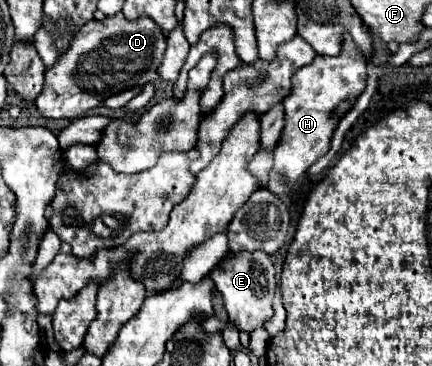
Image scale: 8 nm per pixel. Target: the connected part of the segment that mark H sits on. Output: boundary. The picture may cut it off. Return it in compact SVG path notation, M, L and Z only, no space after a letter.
M344 36L342 50L338 56L316 56L312 64L300 68L294 74L290 96L286 104L286 126L282 130L282 140L274 150L274 168L270 170L268 190L272 194L286 194L290 186L320 158L328 152L334 130L340 118L336 118L336 108L342 102L356 102L356 98L366 88L366 64L362 50L354 44L352 36Z

